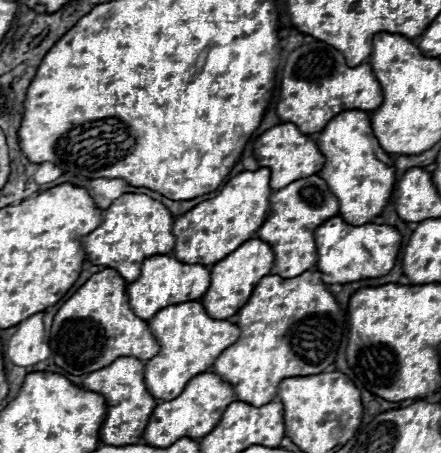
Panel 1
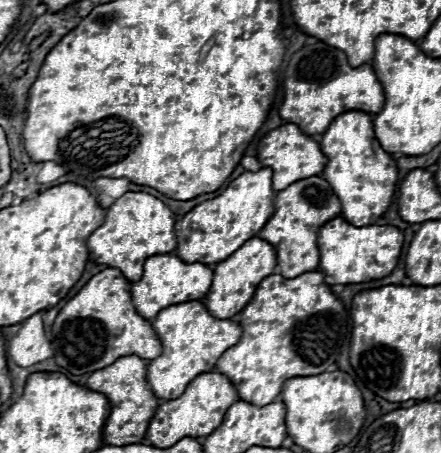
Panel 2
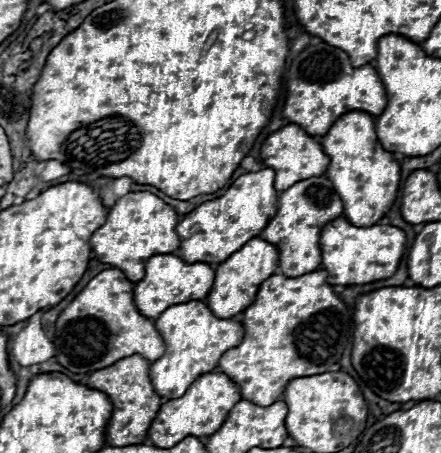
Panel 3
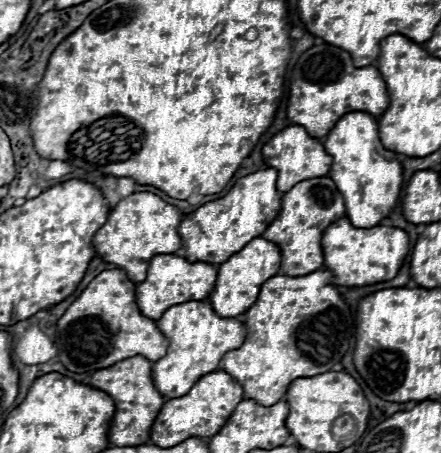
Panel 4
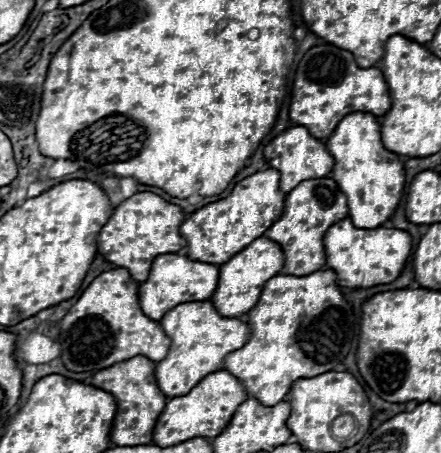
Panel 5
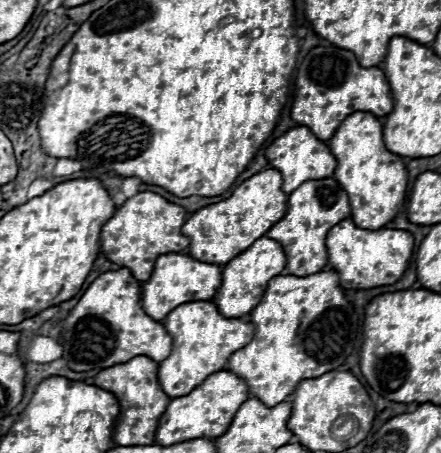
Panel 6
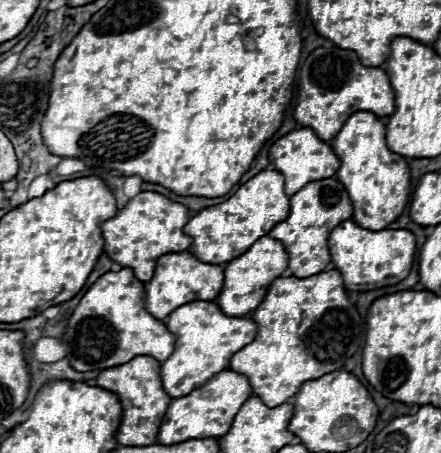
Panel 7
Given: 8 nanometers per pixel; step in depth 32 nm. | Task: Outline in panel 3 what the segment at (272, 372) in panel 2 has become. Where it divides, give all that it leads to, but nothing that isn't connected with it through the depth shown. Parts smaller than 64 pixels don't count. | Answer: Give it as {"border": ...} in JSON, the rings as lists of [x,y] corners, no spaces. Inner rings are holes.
{"border":[[[316,270],[298,278],[286,278],[280,274],[270,276],[260,284],[256,300],[242,312],[242,326],[246,330],[244,342],[228,350],[220,358],[218,372],[228,374],[242,390],[244,400],[252,400],[258,406],[270,406],[280,400],[284,388],[290,380],[300,376],[324,374],[334,366],[342,352],[352,344],[354,336],[354,318],[348,306],[338,298],[332,284],[328,284],[328,272]]]}

